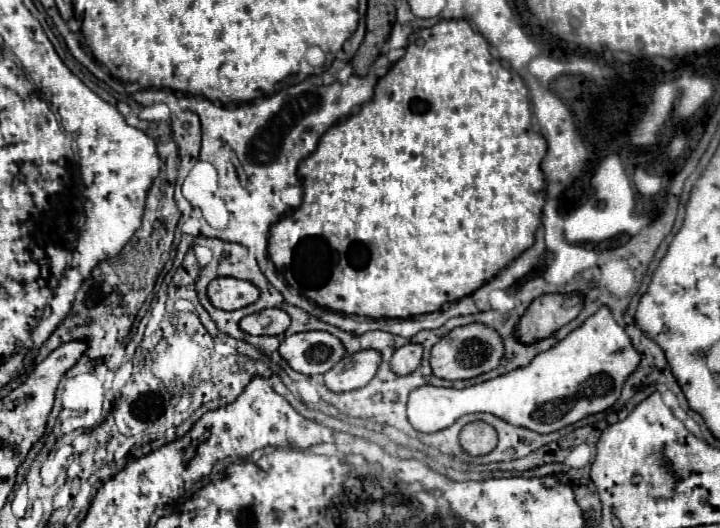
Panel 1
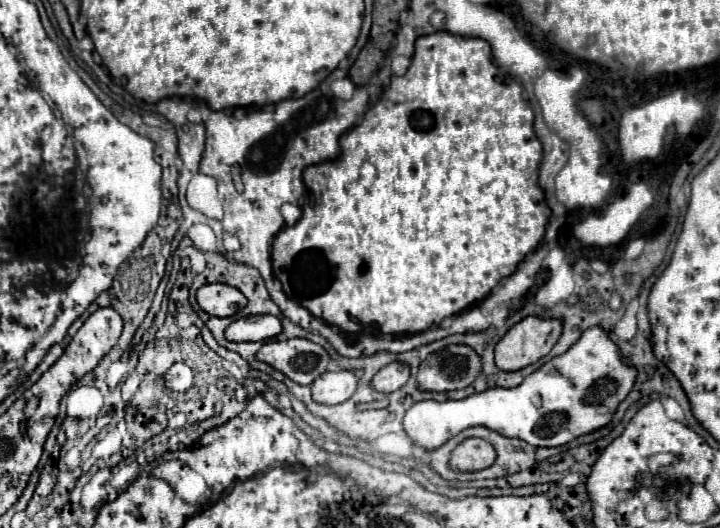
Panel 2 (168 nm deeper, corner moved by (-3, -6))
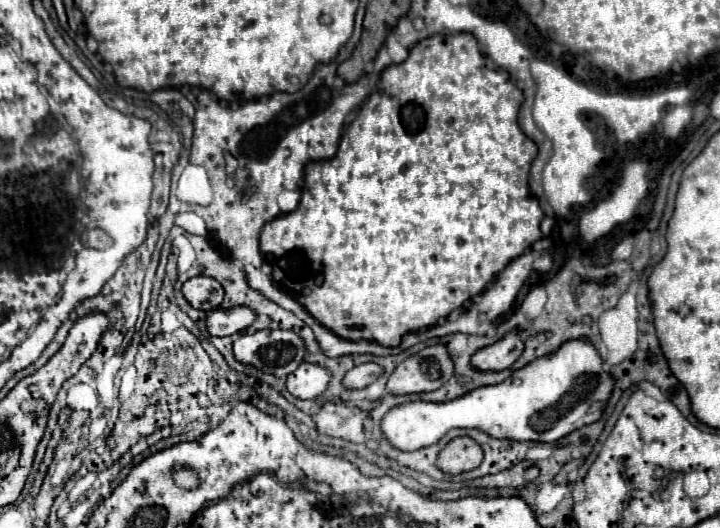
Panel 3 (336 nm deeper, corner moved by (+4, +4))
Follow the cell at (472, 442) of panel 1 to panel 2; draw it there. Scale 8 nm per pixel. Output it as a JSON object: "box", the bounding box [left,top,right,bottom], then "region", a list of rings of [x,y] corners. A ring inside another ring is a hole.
{"box":[450,437,496,471],"region":[[[470,437],[470,439],[464,439],[452,451],[450,467],[458,471],[478,471],[478,469],[490,467],[494,459],[496,459],[496,451],[492,443],[480,437]]]}

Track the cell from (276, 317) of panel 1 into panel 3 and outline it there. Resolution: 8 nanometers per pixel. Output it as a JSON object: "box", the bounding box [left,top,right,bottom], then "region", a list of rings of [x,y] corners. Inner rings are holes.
{"box":[207,307,255,337],"region":[[[245,307],[213,309],[207,313],[207,331],[209,335],[217,335],[217,337],[235,335],[247,329],[253,321],[255,321],[255,313]]]}

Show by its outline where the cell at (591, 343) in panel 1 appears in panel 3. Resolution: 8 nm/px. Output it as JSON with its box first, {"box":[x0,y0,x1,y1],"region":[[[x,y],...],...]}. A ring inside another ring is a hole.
{"box":[381,339,615,451],"region":[[[587,339],[563,343],[555,353],[515,371],[509,379],[491,387],[477,387],[471,393],[447,403],[405,403],[393,407],[381,419],[383,437],[401,451],[415,451],[435,445],[455,427],[481,429],[497,439],[553,443],[583,425],[599,421],[615,381],[603,371],[597,349]]]}

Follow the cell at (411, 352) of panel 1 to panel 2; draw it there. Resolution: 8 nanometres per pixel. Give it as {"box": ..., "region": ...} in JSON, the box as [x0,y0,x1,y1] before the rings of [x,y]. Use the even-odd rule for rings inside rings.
{"box":[372,361,410,393],"region":[[[392,361],[390,365],[382,367],[374,379],[372,379],[372,387],[376,391],[382,391],[382,393],[392,393],[396,389],[400,389],[410,377],[410,367],[406,363],[400,363],[400,361]]]}

